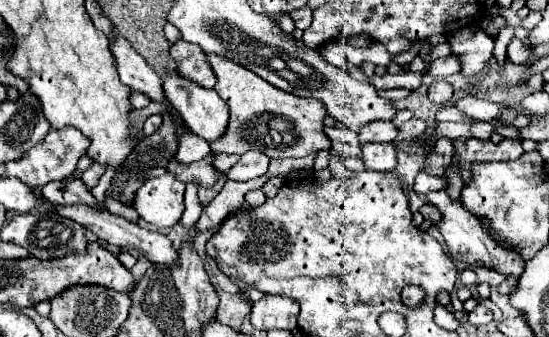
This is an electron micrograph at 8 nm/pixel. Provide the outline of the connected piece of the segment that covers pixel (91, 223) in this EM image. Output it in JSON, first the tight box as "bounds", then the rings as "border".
{"bounds":[52,204,176,264],"border":[[[52,204],[52,208],[54,208],[56,214],[60,214],[62,218],[68,218],[68,220],[78,222],[78,224],[82,224],[84,228],[92,230],[102,242],[116,244],[116,246],[126,248],[126,250],[134,248],[134,250],[138,250],[142,256],[146,256],[146,258],[148,258],[150,262],[154,262],[154,264],[174,264],[174,262],[176,262],[176,250],[174,250],[174,246],[170,244],[168,236],[164,236],[164,234],[160,234],[160,232],[146,230],[146,228],[142,228],[142,226],[138,226],[138,224],[128,222],[128,220],[122,218],[122,216],[114,216],[114,214],[110,214],[108,210],[102,212],[102,210],[96,210],[96,208],[90,208],[90,206],[84,206],[84,204],[72,204],[72,206]]]}

